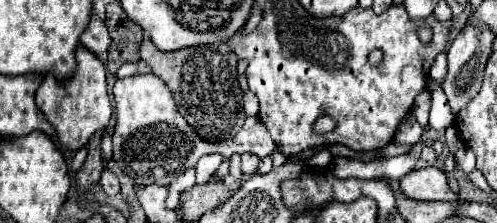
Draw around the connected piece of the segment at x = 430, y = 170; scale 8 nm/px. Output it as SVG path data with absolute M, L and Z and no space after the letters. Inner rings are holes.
M425 166L409 172L405 178L399 180L401 190L405 196L415 200L459 200L459 196L449 188L447 176L437 166Z

